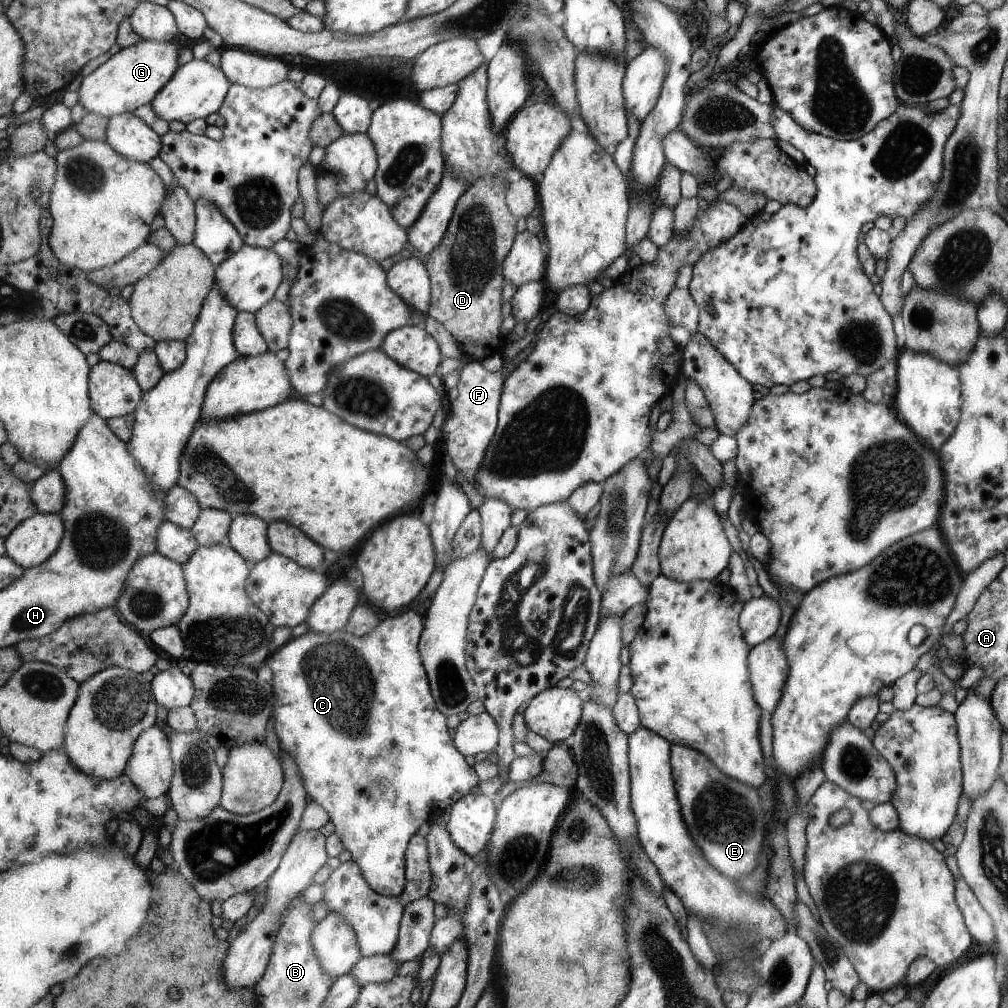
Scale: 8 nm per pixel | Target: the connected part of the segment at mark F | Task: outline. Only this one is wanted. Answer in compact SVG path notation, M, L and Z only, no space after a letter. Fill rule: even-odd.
M472 360L465 363L465 368L461 370L456 384L457 397L450 401L451 416L458 418L459 423L455 430L445 434L445 452L451 458L456 472L472 484L496 429L501 387L505 380L503 371L507 362L502 360L502 363L500 370L493 373L487 371L480 361Z

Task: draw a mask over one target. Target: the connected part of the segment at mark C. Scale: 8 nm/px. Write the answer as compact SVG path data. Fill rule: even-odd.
M409 609L388 618L381 617L379 624L365 636L356 637L345 632L344 629L329 633L307 631L289 639L289 642L283 644L279 650L270 653L263 662L272 672L271 686L275 703L272 706L273 724L271 726L277 737L278 748L287 752L287 756L291 756L291 760L295 762L295 768L301 776L301 784L305 788L307 798L315 801L315 804L321 804L321 808L327 812L329 820L333 823L334 833L340 837L344 849L351 854L350 860L360 866L364 879L375 893L389 897L400 895L405 888L404 852L407 850L408 840L416 834L417 828L423 823L430 823L431 816L435 817L435 814L443 812L447 806L452 806L480 781L476 770L471 770L465 764L460 751L453 748L451 738L447 734L447 726L445 726L445 715L436 707L419 651L420 632L423 628L423 616Z

